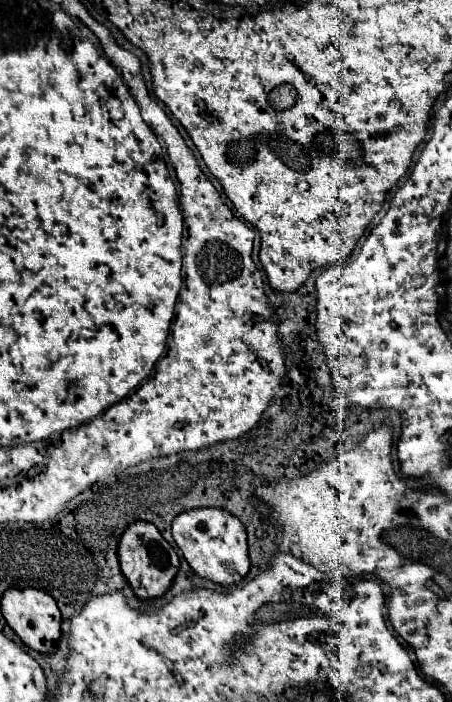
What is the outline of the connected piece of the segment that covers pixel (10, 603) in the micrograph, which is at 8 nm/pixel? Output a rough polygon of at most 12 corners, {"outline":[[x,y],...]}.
{"outline":[[9,589],[1,613],[27,647],[55,649],[61,613],[43,589]]}

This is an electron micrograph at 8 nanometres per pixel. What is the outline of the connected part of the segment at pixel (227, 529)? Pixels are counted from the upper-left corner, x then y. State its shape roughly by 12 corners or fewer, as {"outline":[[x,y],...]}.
{"outline":[[191,509],[171,535],[193,571],[223,585],[249,571],[243,523]]}

